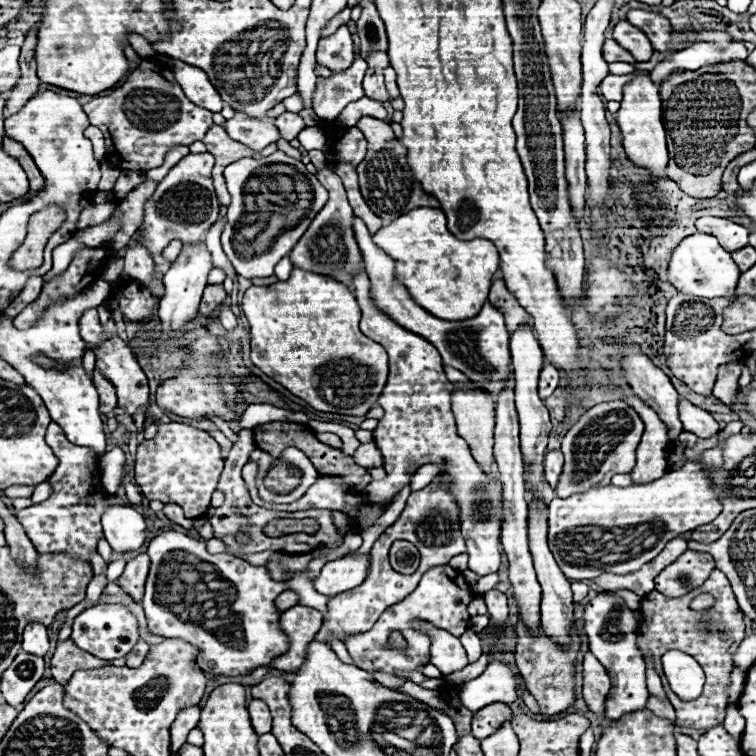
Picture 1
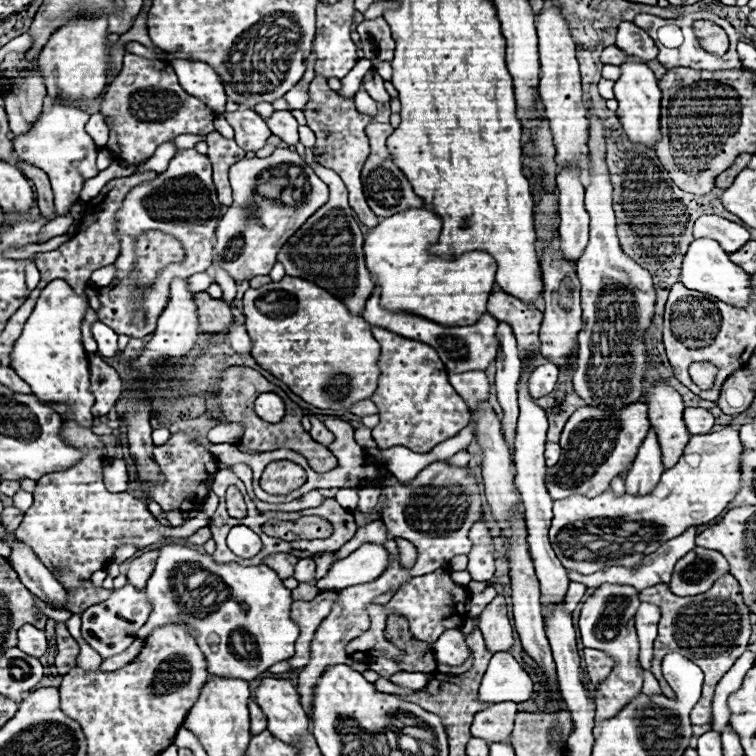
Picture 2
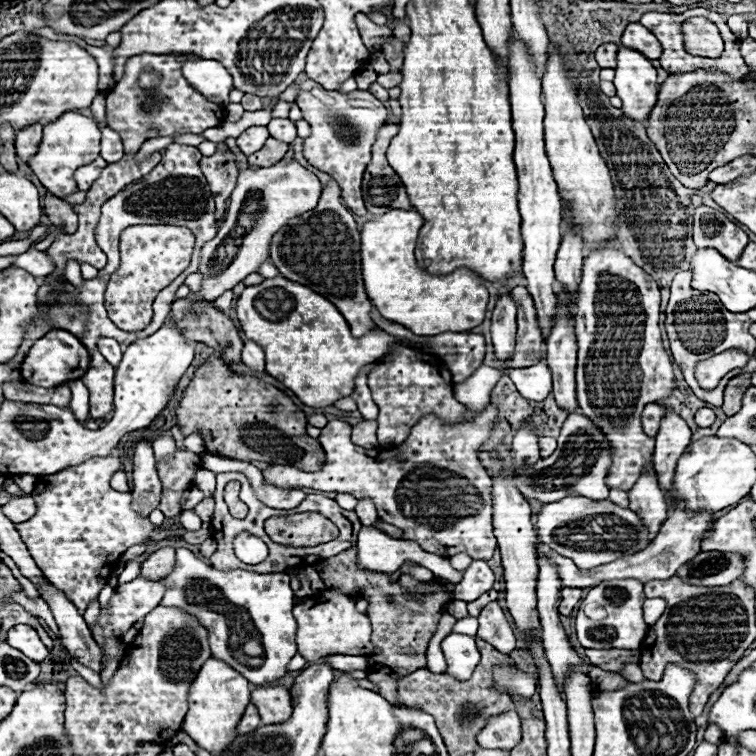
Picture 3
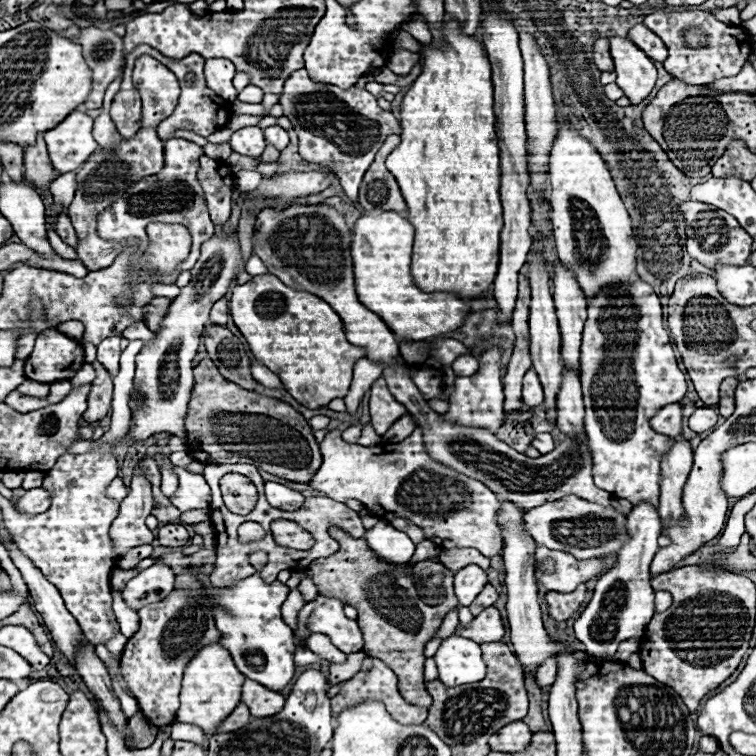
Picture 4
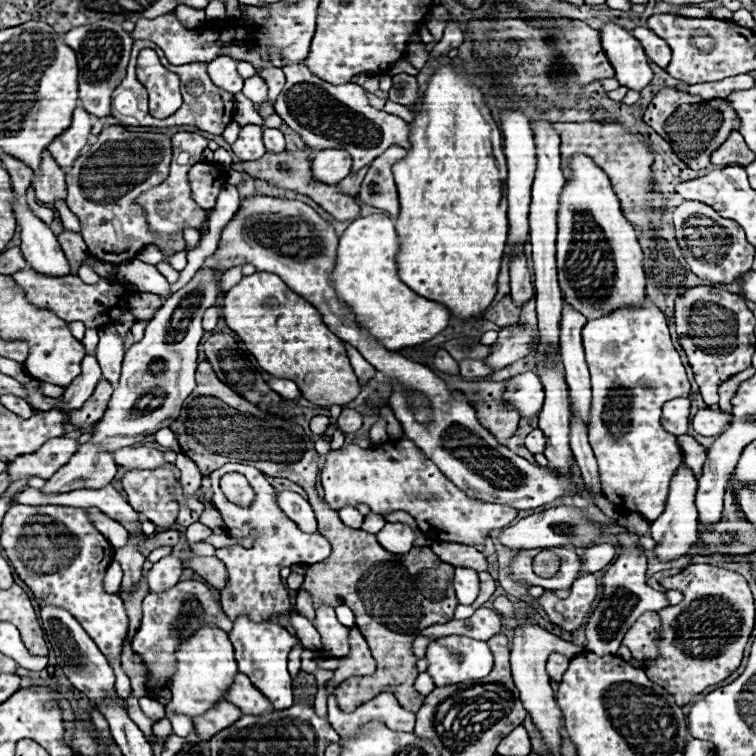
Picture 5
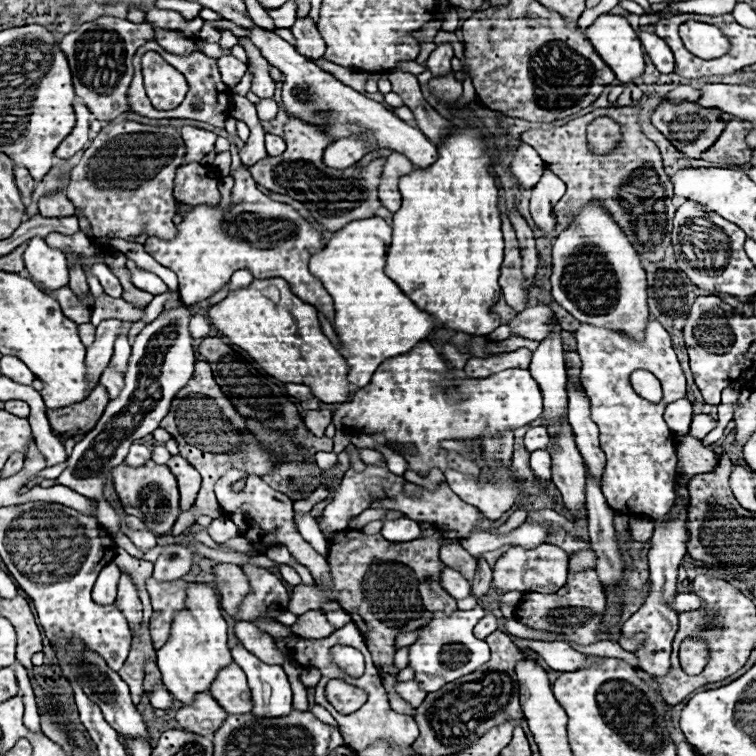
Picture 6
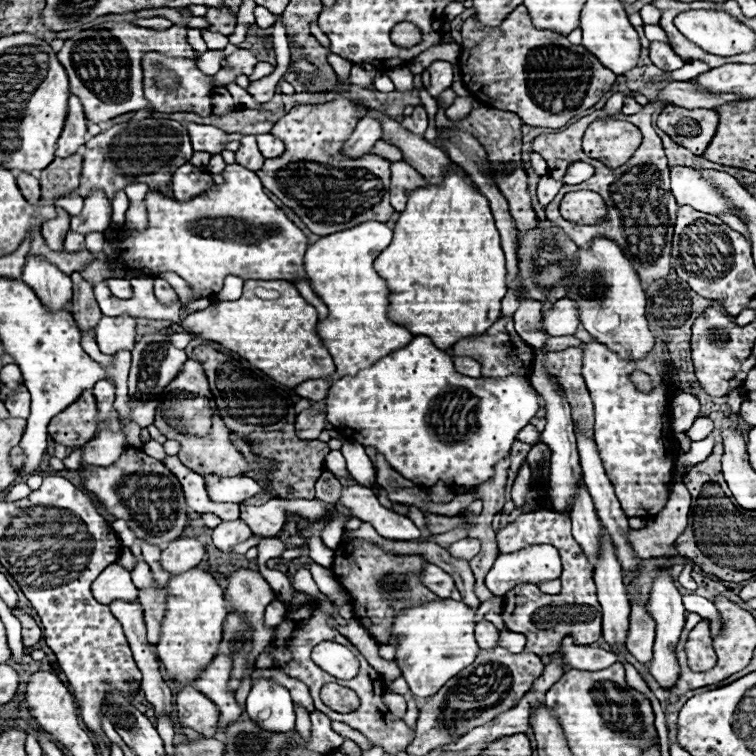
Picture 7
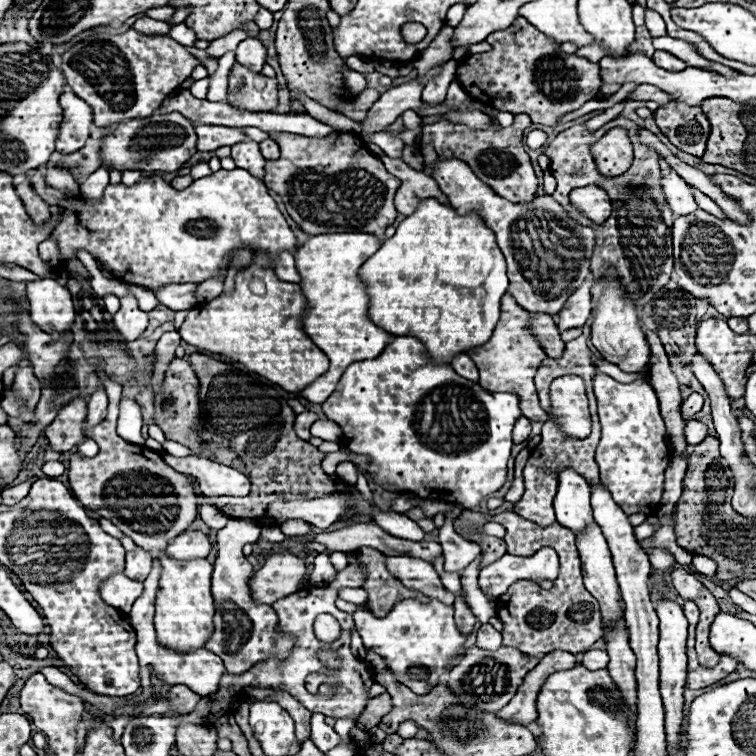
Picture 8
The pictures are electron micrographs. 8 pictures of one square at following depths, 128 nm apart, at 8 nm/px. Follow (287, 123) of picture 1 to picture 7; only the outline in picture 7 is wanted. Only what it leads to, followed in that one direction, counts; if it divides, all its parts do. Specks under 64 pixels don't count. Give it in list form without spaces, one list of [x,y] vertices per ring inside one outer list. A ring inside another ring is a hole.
[[[258,134],[256,138],[258,138],[258,148],[264,158],[276,158],[284,152],[284,144],[278,138],[274,138],[270,134]]]

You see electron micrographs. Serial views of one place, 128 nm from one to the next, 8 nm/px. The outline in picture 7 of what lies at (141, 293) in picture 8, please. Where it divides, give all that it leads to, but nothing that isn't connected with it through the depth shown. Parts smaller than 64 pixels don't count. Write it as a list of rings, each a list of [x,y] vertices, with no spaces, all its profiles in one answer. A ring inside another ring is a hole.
[[[106,280],[110,292],[116,296],[116,298],[132,298],[132,286],[130,286],[130,280]]]

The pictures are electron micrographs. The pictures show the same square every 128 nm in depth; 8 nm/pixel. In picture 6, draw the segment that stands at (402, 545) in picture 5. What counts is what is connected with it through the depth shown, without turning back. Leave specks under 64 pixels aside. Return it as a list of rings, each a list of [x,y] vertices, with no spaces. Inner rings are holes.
[[[400,518],[400,520],[384,520],[384,526],[382,526],[382,536],[388,540],[388,542],[412,542],[412,540],[418,540],[422,536],[422,530],[418,524],[414,524],[414,520],[406,520],[406,518]]]

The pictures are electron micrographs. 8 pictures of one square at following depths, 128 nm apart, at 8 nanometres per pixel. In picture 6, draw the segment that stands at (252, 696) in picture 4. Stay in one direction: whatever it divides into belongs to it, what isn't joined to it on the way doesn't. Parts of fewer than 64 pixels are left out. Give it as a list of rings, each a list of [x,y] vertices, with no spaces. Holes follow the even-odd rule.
[[[234,662],[218,674],[210,688],[210,694],[228,714],[252,712],[252,696],[246,676]]]

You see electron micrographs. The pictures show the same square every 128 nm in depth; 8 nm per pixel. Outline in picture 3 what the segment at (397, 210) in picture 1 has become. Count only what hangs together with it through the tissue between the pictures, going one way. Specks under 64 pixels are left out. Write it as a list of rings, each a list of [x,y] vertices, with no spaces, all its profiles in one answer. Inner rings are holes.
[[[384,124],[378,130],[376,142],[372,146],[372,160],[366,166],[362,182],[364,204],[370,214],[386,214],[394,208],[412,210],[402,180],[386,162],[386,148],[396,132],[398,124]]]

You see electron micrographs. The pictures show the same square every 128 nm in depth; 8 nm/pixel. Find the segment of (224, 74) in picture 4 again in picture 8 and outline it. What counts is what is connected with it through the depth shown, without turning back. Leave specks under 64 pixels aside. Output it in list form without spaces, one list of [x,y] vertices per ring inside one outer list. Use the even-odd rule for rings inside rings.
[[[256,38],[242,40],[236,48],[236,62],[248,68],[250,72],[260,72],[266,62],[266,48]],[[208,77],[198,80],[192,84],[190,87],[190,93],[200,100],[206,98],[206,93],[209,87],[209,79]]]

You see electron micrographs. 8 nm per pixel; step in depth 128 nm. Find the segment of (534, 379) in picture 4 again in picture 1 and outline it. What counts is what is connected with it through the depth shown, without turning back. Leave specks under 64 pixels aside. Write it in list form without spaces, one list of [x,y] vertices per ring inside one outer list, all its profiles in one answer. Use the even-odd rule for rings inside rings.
[[[544,364],[540,372],[540,384],[538,384],[538,394],[540,398],[548,398],[556,388],[558,388],[558,370],[552,364]]]

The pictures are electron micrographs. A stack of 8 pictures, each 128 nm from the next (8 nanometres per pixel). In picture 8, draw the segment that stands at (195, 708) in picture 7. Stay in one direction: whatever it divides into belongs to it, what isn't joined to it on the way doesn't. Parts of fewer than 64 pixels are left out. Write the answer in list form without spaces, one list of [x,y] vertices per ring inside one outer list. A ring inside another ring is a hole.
[[[172,686],[172,690],[168,692],[168,702],[178,714],[190,714],[200,702],[200,696],[196,692],[190,692],[190,688],[186,686]]]

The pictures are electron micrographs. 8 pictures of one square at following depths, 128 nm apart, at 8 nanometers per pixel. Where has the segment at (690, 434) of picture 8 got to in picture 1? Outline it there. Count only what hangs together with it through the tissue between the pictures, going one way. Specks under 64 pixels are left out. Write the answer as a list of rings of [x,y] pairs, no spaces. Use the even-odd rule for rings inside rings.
[[[680,400],[680,420],[682,420],[682,430],[684,432],[694,432],[696,436],[714,436],[720,432],[718,422],[712,418],[710,412],[694,406],[688,400]]]

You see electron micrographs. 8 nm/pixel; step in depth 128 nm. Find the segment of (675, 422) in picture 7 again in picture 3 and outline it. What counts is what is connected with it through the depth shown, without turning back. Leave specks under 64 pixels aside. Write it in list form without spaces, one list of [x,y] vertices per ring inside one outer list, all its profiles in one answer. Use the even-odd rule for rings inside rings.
[[[648,404],[642,412],[642,430],[646,432],[646,436],[656,436],[658,434],[658,426],[660,420],[664,416],[664,406],[662,404]]]

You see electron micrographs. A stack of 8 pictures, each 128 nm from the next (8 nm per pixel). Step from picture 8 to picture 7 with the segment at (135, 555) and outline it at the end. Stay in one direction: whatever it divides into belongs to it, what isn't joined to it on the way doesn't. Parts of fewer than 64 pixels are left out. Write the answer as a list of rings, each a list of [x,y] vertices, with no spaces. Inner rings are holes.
[[[138,558],[138,564],[134,566],[134,570],[132,570],[130,574],[132,574],[134,584],[136,584],[140,590],[150,590],[150,588],[154,588],[154,576],[152,576],[148,564],[146,564],[142,558]]]

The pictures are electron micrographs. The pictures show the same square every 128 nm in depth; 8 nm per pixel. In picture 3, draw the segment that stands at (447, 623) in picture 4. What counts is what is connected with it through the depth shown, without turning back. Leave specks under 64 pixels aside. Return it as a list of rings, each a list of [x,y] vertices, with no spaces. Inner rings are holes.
[[[453,600],[447,605],[446,612],[457,620],[468,616],[467,603],[461,600]]]

